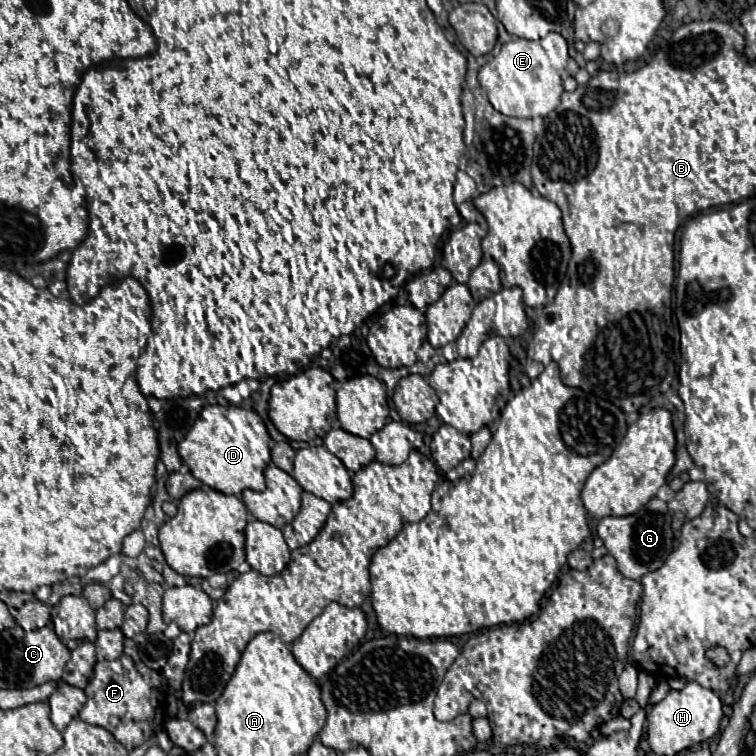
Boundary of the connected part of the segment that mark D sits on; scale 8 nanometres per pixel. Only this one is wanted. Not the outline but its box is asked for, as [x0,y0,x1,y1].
[179,406,271,496]

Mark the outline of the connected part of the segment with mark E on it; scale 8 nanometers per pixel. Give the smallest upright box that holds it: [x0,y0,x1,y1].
[479,38,569,118]

